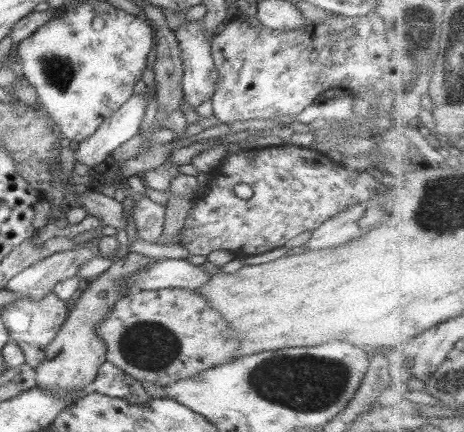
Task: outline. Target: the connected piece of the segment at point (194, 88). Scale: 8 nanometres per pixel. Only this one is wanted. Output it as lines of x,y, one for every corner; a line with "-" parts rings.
183,21
174,30
175,40
181,50
183,72
181,77
183,100
195,110
216,88
217,71
213,70
210,42
207,41
199,21

